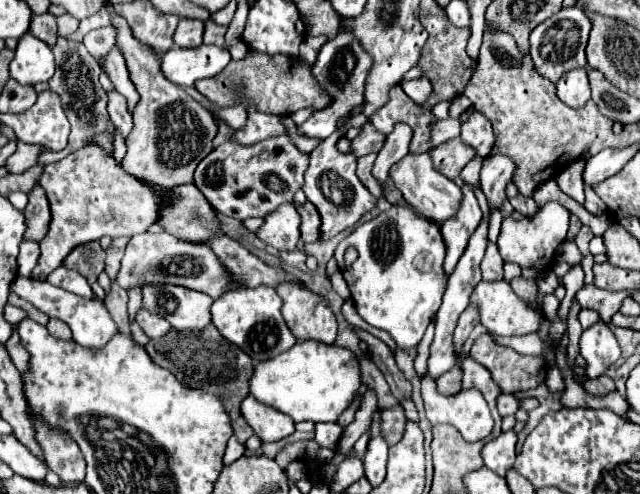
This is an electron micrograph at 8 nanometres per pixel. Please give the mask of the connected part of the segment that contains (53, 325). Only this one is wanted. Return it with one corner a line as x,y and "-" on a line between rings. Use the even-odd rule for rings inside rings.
49,318
47,330
49,330
49,334
55,336
55,338
61,338
61,340
69,340
69,338
71,338
69,326
67,326
63,320
59,320
59,318

